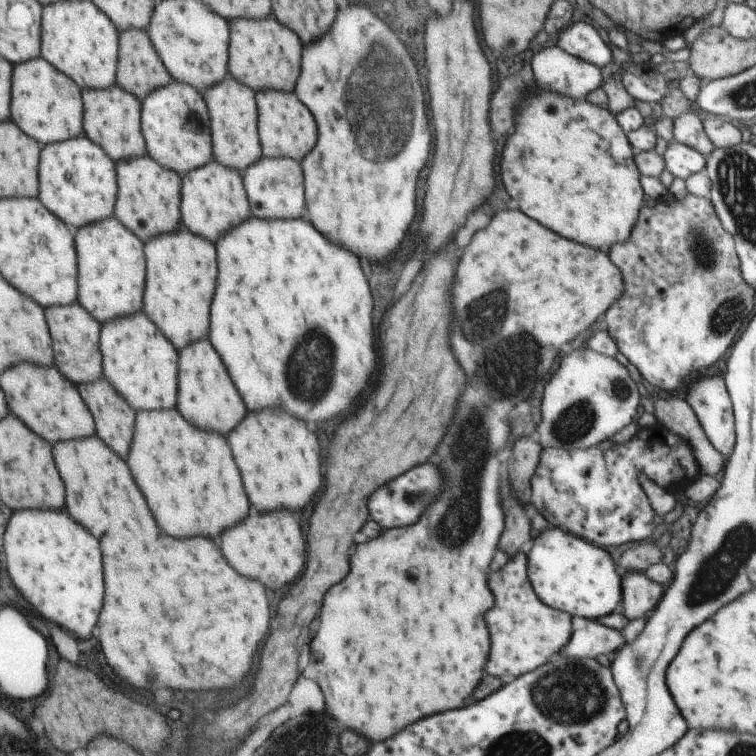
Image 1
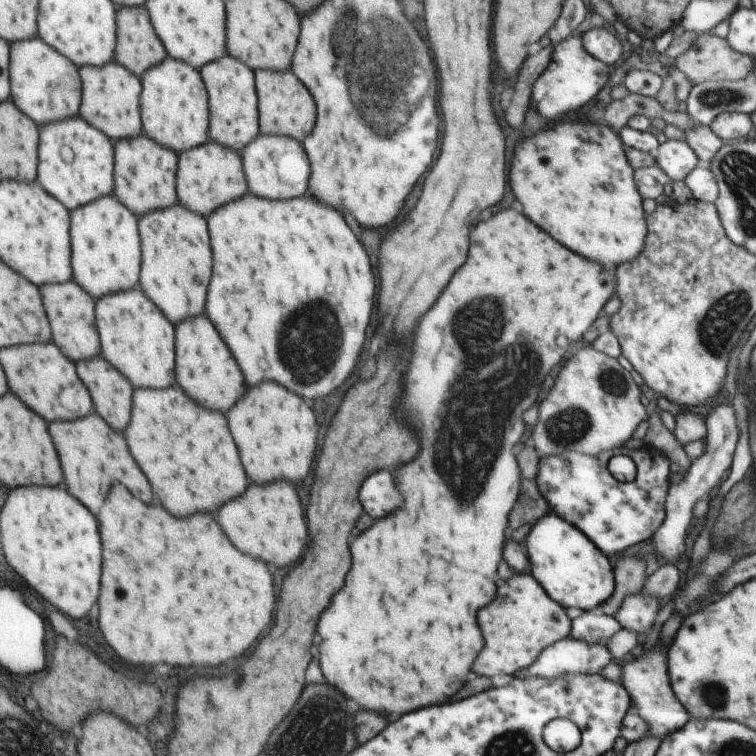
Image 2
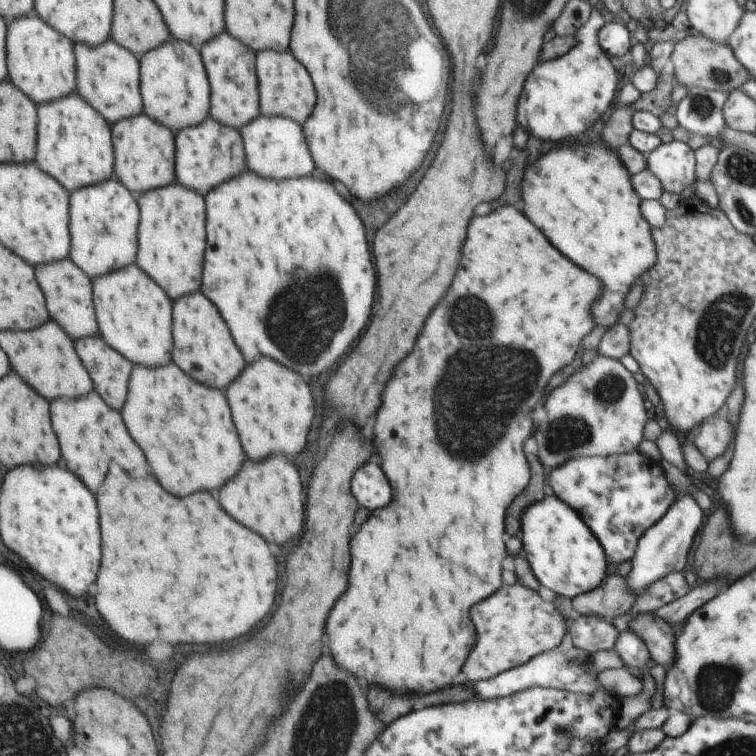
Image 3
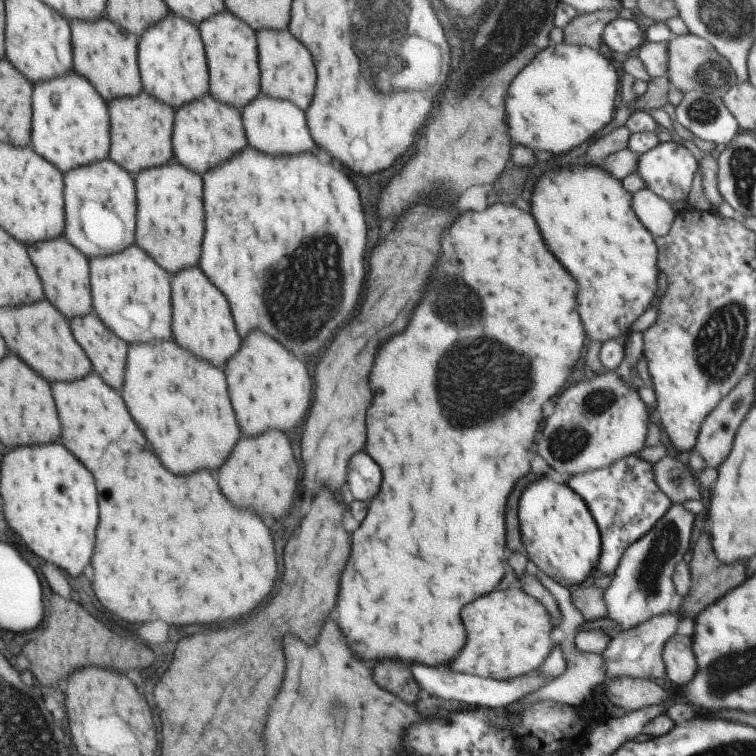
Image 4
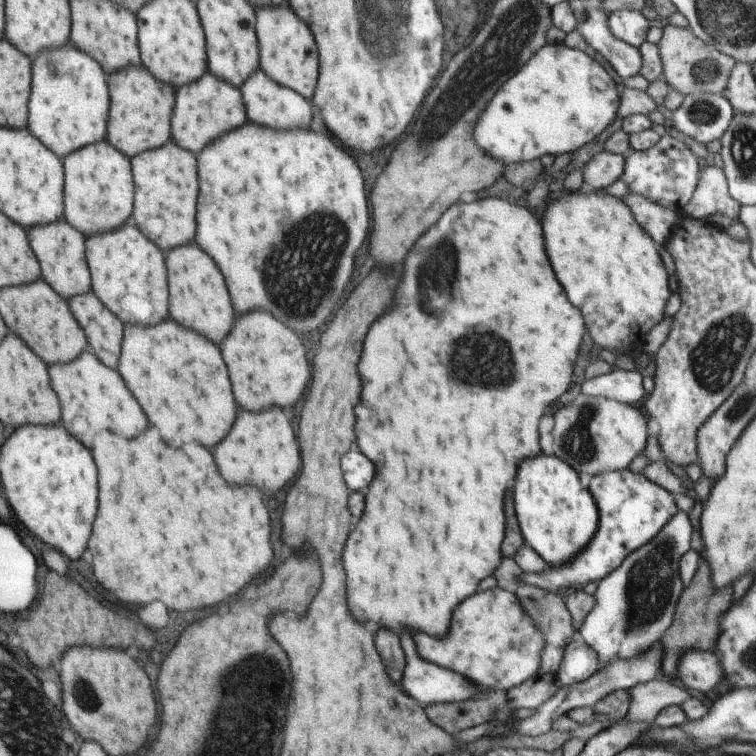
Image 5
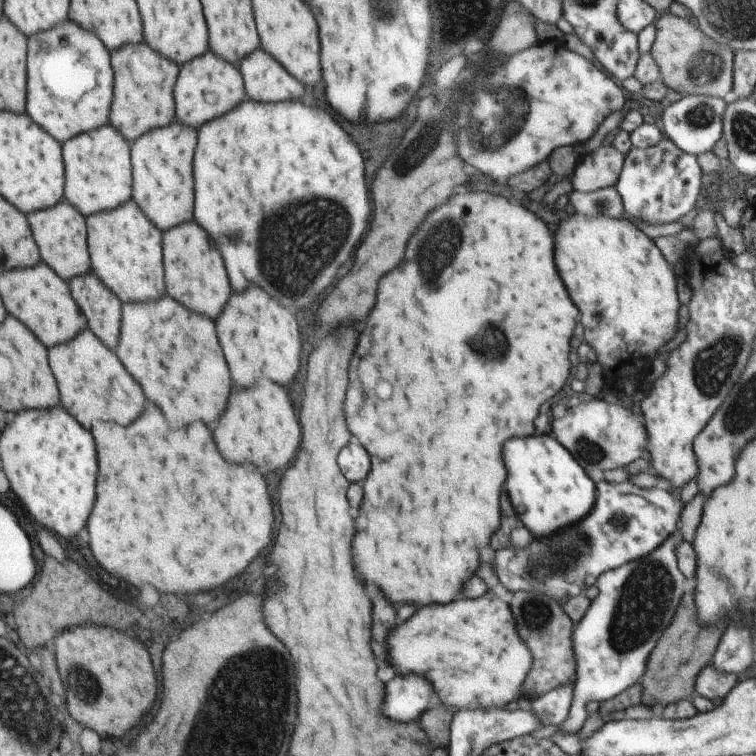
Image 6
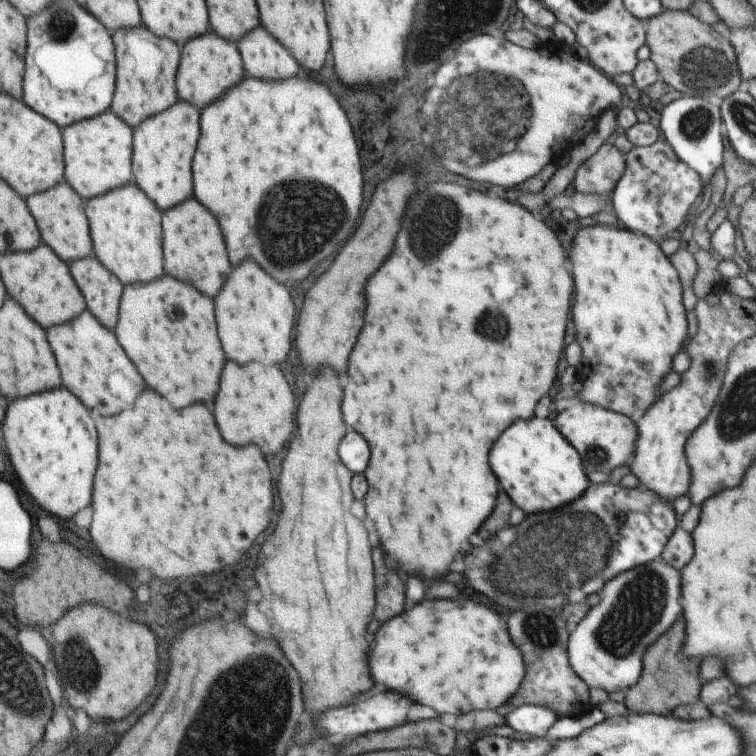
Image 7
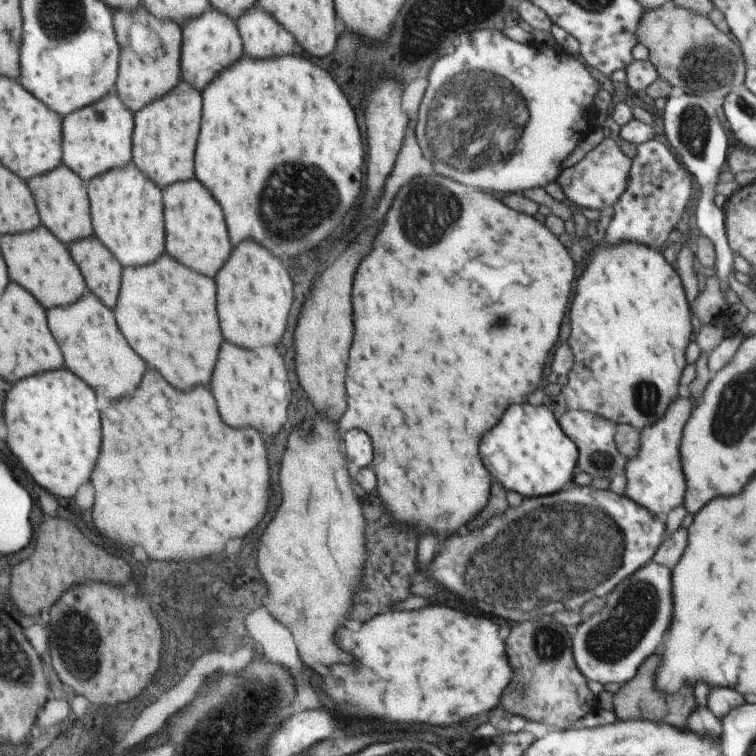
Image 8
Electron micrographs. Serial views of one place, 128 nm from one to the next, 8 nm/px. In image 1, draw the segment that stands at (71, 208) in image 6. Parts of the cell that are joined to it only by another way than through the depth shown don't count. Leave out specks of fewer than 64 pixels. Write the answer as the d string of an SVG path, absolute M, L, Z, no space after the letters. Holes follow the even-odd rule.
M80 302L72 306L50 306L44 309L53 339L53 365L57 366L74 386L93 385L98 382L103 377L101 323Z

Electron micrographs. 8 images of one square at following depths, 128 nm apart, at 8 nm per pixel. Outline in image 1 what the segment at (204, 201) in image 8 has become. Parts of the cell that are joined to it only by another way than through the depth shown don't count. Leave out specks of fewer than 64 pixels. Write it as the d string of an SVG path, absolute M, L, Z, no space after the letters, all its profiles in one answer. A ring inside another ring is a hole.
M210 340L194 342L194 346L186 346L180 351L180 396L178 408L186 416L188 422L204 430L216 430L220 434L228 434L246 414L246 406L242 396L238 394L224 362L218 352L210 344Z

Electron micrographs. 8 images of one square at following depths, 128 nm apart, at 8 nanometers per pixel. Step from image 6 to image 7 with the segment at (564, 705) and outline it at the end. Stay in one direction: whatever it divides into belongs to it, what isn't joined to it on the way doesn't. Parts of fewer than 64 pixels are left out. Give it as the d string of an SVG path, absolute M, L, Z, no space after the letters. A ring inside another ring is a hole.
M519 704L505 717L505 724L522 734L546 737L558 718L560 717L548 708Z

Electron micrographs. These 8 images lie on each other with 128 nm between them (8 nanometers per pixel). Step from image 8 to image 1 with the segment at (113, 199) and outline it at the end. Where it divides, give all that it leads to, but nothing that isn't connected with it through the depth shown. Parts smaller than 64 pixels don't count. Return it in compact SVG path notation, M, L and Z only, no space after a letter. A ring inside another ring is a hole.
M142 311L132 318L118 318L116 322L101 324L100 340L103 377L109 379L114 390L129 402L136 413L176 406L180 352L176 352L176 347L149 315Z

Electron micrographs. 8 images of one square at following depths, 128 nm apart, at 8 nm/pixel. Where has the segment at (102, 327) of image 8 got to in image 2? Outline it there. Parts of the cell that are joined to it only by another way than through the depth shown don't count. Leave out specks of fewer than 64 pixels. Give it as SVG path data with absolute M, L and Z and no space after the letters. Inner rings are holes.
M93 412L86 418L80 418L78 422L52 422L50 434L54 440L54 446L58 450L58 456L66 478L66 486L70 486L70 492L76 498L82 498L90 510L98 514L104 494L108 492L112 480L122 482L124 486L130 486L134 494L138 494L144 502L152 502L152 488L146 480L144 472L132 458L128 444L124 442L120 432L114 432L100 414Z

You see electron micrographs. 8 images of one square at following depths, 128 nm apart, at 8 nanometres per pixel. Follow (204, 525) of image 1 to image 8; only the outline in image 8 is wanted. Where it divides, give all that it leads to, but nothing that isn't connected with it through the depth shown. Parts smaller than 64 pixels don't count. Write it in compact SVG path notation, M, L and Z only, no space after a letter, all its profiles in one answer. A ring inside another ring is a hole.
M162 256L158 262L154 262L154 266L125 266L121 292L122 302L118 302L118 310L114 312L118 314L118 326L122 326L122 334L126 334L126 338L138 346L138 354L142 354L150 366L158 368L158 372L166 376L178 390L188 390L194 384L208 384L218 348L222 344L214 280L182 266L170 256Z

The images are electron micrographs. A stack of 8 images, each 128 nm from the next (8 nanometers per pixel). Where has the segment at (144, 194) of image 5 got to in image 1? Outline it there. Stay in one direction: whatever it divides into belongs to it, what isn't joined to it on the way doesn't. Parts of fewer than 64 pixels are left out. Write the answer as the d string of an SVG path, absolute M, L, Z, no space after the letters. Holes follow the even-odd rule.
M179 227L174 234L162 234L160 238L154 238L152 242L145 242L145 262L150 266L145 289L144 314L149 315L157 326L165 333L178 350L184 350L190 346L190 342L196 342L198 338L208 336L208 312L210 302L214 294L214 280L216 280L216 250L214 244L206 238L194 234L186 227Z

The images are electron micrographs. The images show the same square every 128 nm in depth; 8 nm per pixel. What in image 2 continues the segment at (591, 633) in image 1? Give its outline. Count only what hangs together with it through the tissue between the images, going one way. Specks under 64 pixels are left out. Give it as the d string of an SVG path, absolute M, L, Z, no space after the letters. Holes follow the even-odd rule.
M570 636L548 646L538 660L514 676L558 678L563 675L598 674L612 661L606 644L588 644Z

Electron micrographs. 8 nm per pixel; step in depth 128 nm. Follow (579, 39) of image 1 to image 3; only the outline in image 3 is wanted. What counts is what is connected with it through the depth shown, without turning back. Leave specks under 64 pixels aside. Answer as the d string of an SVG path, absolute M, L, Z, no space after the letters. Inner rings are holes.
M609 18L608 22L600 28L597 41L609 57L624 56L635 43L634 37L626 27L625 19L613 18Z

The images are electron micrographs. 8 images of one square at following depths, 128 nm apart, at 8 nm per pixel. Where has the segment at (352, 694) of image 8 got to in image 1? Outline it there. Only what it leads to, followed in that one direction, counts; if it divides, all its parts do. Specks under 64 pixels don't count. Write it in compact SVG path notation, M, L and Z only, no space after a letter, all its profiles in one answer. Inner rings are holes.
M518 552L504 564L502 570L490 574L490 588L496 604L486 612L490 630L490 656L486 674L500 678L504 685L548 662L570 642L573 633L571 614L550 608L538 598L527 571L527 555Z

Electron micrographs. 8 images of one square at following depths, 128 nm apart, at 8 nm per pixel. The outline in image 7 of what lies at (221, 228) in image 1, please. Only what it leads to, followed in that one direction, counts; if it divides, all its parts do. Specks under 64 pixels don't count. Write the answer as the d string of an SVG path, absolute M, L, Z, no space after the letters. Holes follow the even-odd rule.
M212 29L201 37L196 38L181 46L180 71L177 74L177 97L178 100L192 104L198 109L216 98L220 98L230 86L238 84L245 73L240 49L236 42L224 39L217 31Z

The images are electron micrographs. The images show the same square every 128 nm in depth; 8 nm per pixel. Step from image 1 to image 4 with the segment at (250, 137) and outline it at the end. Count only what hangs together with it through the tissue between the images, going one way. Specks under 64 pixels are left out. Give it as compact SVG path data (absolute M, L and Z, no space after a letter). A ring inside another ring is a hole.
M222 9L222 14L200 22L198 32L206 48L208 72L210 72L210 94L222 104L246 108L260 94L260 69L257 49L257 32L242 22L233 11Z

